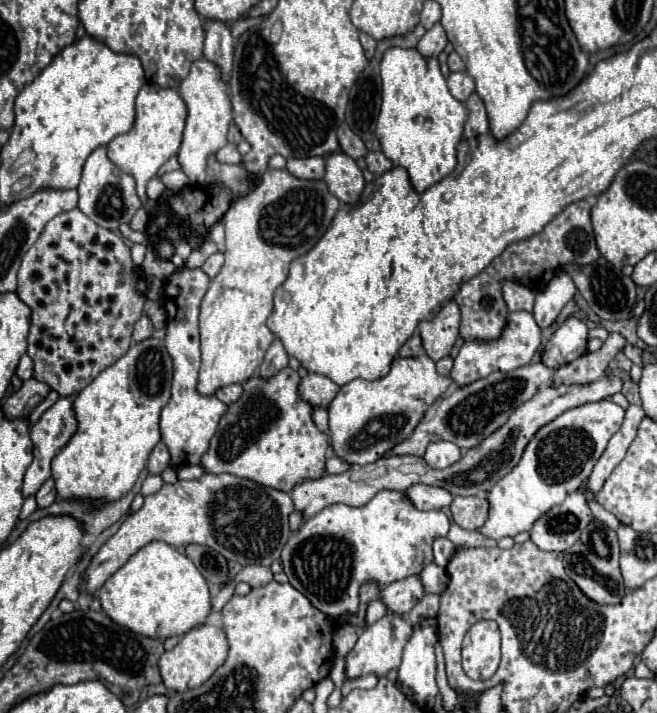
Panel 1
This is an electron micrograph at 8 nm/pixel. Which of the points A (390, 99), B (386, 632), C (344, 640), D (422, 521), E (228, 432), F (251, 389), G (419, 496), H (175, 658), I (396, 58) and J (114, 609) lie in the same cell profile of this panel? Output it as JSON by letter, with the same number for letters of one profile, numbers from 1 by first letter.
{"A":1,"B":2,"C":3,"D":4,"E":5,"F":5,"G":6,"H":7,"I":1,"J":8}

